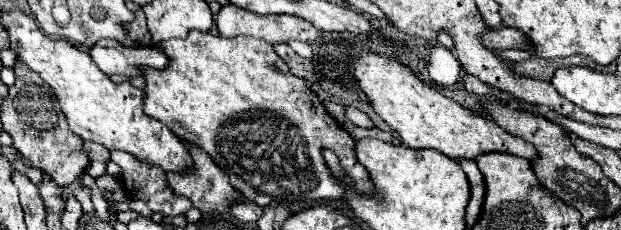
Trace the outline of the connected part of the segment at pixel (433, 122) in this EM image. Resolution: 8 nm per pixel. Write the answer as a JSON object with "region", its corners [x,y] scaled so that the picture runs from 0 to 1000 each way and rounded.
{"region":[[[578,217],[568,296],[581,391],[601,452],[601,478],[630,548],[633,574],[646,591],[652,635],[668,652],[704,652],[729,696],[765,696],[765,678],[775,678],[778,661],[816,661],[849,696],[868,687],[852,617],[823,591],[791,513],[749,478],[700,383],[681,365],[662,304],[633,252]]]}

